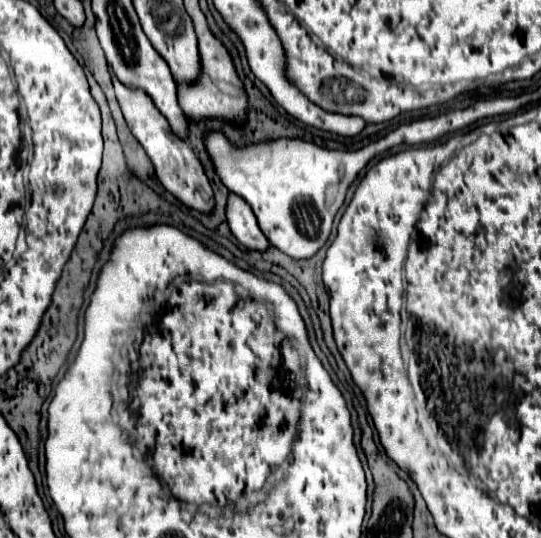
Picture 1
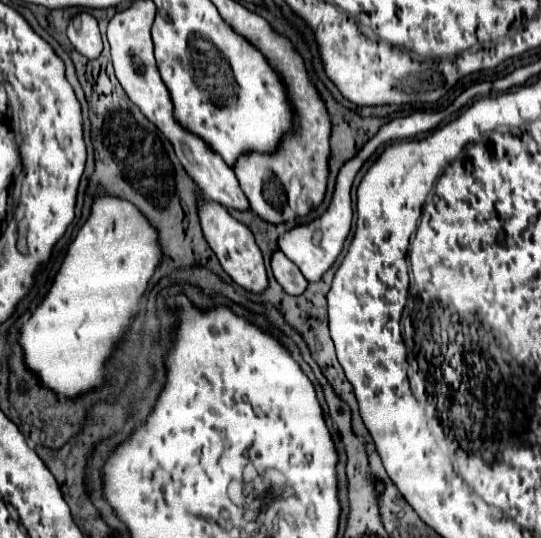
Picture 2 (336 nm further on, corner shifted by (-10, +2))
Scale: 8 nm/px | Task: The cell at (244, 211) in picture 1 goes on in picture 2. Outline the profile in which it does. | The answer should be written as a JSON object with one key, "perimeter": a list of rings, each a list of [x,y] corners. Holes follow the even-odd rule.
{"perimeter":[[[276,250],[270,258],[270,266],[274,272],[274,278],[278,280],[278,284],[288,292],[288,294],[302,294],[308,286],[306,278],[302,276],[302,272],[298,270],[296,264],[292,264],[282,250]]]}

